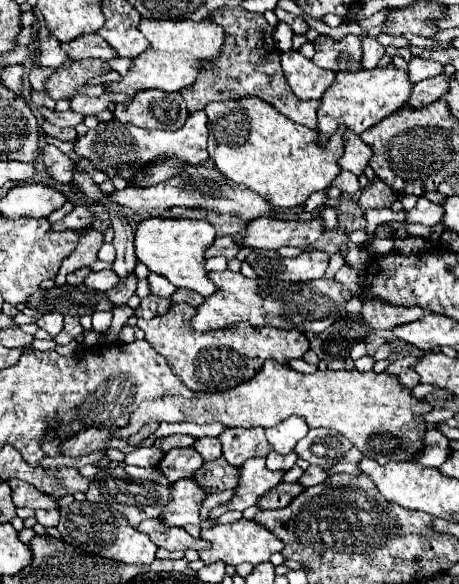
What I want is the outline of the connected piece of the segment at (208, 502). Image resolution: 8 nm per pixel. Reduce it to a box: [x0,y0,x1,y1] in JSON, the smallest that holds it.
[201,489,234,521]

